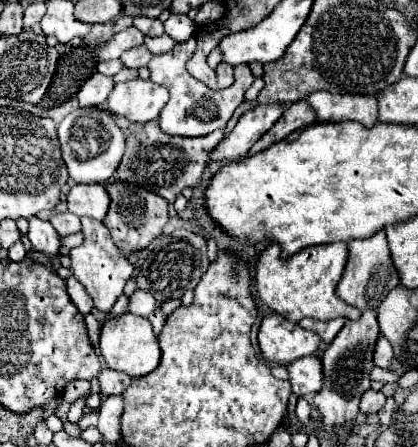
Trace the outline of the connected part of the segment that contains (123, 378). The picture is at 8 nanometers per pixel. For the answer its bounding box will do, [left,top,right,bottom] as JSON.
[99,369,131,395]

